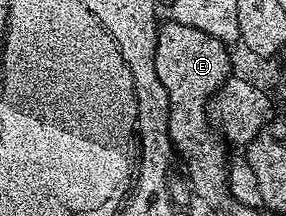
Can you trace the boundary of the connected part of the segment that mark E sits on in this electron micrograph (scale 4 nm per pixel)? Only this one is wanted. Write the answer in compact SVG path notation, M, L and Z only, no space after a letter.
M167 19L159 25L155 52L157 79L165 83L165 91L169 95L167 137L174 152L178 156L180 153L191 164L190 188L196 194L207 192L215 196L220 194L220 181L229 168L229 157L220 154L221 141L216 140L216 134L210 133L206 126L207 94L215 89L227 69L227 60L223 49L219 48L218 39L214 32L185 27Z

